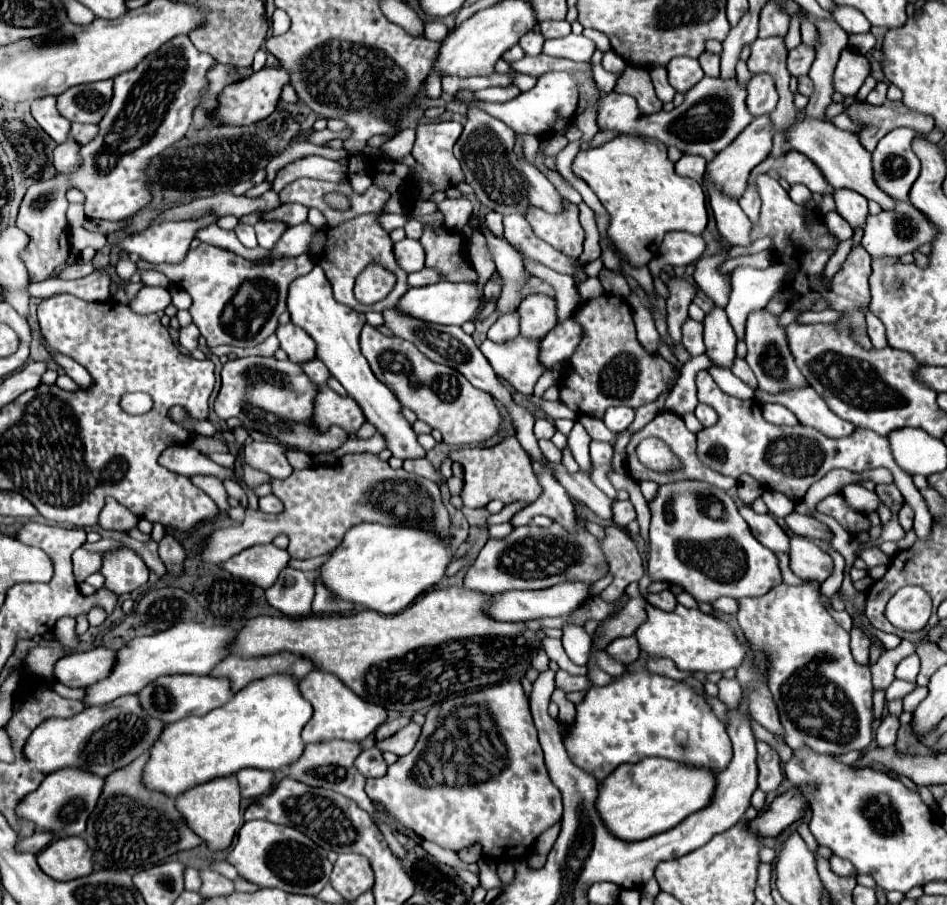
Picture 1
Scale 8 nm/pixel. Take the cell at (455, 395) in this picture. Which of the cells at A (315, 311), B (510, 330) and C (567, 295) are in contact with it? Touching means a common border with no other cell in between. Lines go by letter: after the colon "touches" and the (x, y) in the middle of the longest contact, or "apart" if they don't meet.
A: touches (373, 372)
B: apart
C: apart

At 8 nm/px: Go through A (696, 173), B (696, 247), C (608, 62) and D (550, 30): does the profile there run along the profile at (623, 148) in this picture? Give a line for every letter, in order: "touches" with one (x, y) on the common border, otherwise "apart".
A: touches (686, 176)
B: touches (669, 232)
C: apart
D: apart

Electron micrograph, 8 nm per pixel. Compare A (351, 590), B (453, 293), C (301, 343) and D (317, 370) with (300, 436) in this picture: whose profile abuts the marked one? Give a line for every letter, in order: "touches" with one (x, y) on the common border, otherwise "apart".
A: apart
B: apart
C: touches (293, 362)
D: touches (308, 376)

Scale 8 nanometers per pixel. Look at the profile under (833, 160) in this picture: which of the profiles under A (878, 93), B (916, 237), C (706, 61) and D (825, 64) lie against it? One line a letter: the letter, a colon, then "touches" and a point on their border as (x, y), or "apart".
A: apart
B: touches (890, 211)
C: apart
D: touches (812, 118)

